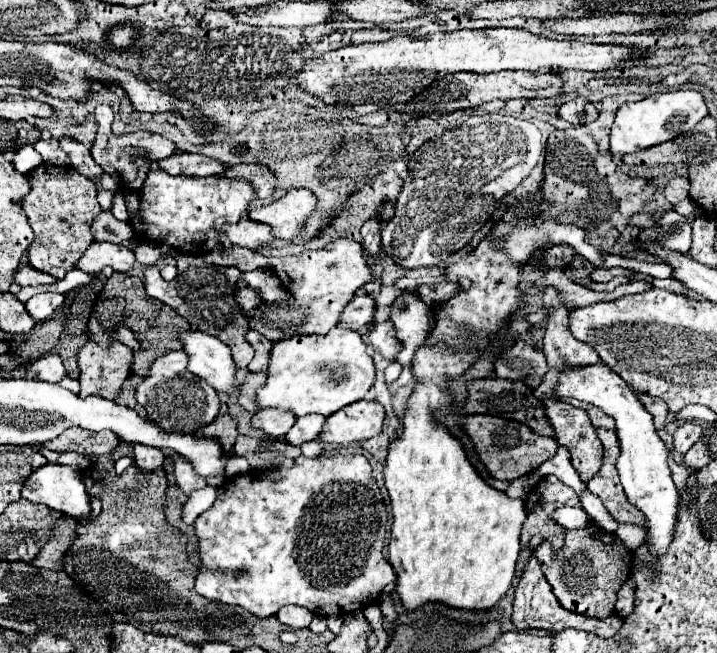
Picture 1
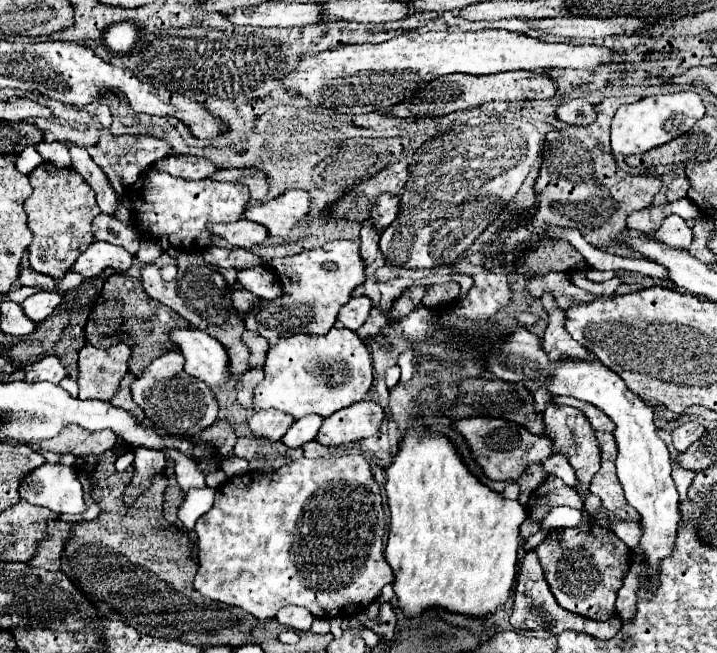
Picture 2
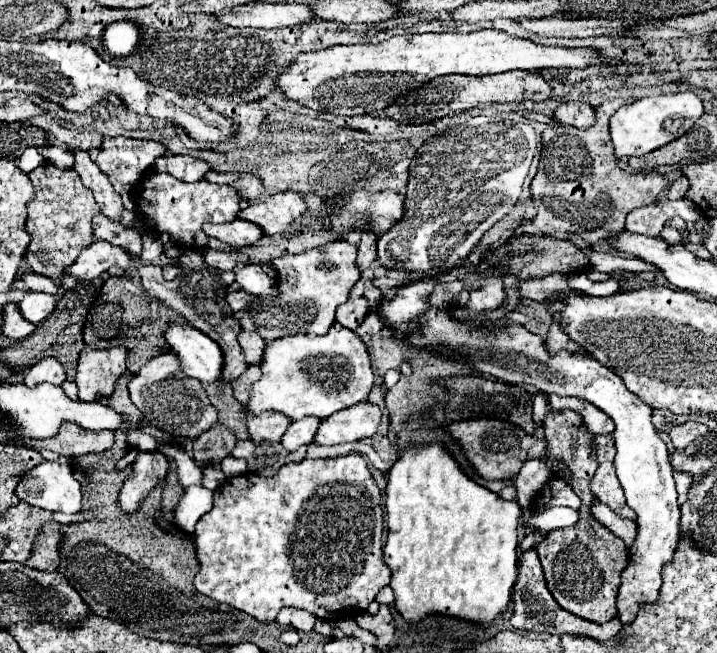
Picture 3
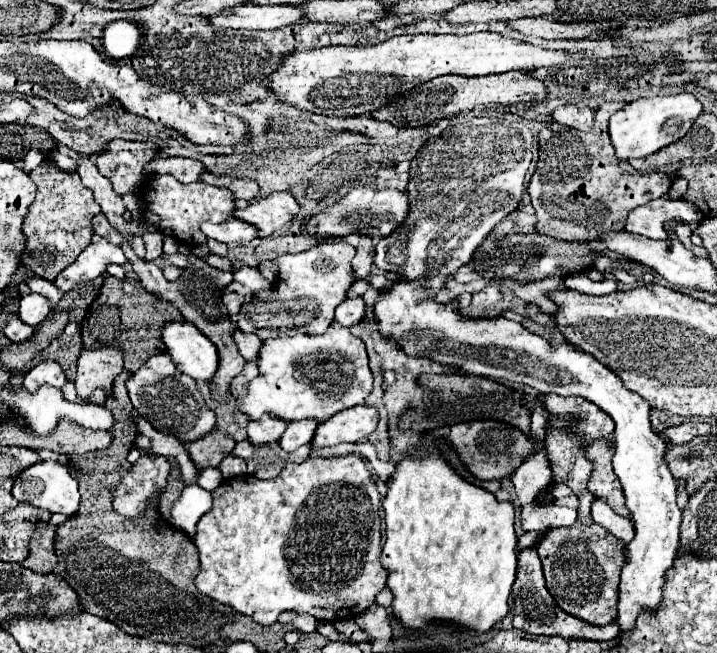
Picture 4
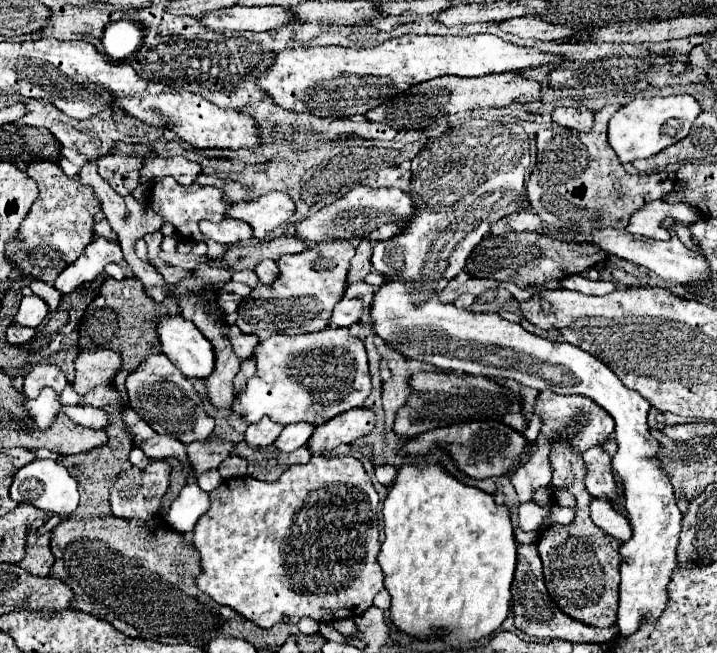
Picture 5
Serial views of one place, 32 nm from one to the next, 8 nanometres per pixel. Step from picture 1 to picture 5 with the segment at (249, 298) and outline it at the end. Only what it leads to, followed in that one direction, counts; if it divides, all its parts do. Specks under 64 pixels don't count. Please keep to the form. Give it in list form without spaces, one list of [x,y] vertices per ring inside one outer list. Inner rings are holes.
[[[220,292],[218,294],[218,306],[226,314],[234,314],[238,310],[240,302],[242,302],[242,298],[236,296],[236,294],[228,294],[228,292]]]

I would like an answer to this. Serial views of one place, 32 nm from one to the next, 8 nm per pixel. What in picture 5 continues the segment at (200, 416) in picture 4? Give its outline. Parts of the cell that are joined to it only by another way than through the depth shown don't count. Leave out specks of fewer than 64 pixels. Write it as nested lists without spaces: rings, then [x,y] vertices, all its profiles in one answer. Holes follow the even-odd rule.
[[[148,356],[134,372],[128,374],[126,390],[130,408],[158,434],[168,434],[176,440],[182,440],[182,444],[204,442],[206,438],[210,438],[214,430],[214,420],[204,412],[202,400],[198,398],[192,384],[166,356]]]

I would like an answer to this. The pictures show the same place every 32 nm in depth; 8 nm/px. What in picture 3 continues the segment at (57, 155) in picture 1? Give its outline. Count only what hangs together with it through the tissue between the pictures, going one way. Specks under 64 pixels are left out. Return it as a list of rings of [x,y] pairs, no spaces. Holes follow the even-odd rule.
[[[46,146],[46,148],[40,148],[40,154],[54,162],[54,166],[62,168],[62,170],[72,170],[74,168],[74,156],[70,152],[64,152],[62,148],[58,146]]]

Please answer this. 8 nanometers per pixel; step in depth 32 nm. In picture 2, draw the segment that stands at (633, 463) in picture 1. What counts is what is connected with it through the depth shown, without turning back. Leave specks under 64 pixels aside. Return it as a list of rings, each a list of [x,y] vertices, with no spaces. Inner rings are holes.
[[[516,328],[510,336],[492,342],[490,352],[480,352],[480,354],[484,356],[482,362],[484,370],[500,380],[506,382],[534,380],[538,386],[548,388],[550,394],[574,396],[578,400],[590,402],[614,420],[616,430],[612,434],[618,444],[618,456],[616,456],[618,480],[624,488],[628,504],[640,514],[640,528],[642,528],[640,542],[632,550],[634,558],[628,572],[624,574],[624,584],[618,590],[618,600],[616,600],[618,618],[622,622],[632,620],[636,614],[638,590],[644,586],[646,592],[654,594],[654,590],[658,588],[660,562],[672,554],[676,544],[678,522],[680,522],[678,492],[670,476],[672,472],[670,456],[666,444],[656,434],[656,426],[652,422],[652,408],[640,396],[630,392],[626,384],[622,384],[622,378],[616,376],[616,372],[602,366],[598,360],[562,358],[550,364],[540,338],[528,332],[526,328]]]

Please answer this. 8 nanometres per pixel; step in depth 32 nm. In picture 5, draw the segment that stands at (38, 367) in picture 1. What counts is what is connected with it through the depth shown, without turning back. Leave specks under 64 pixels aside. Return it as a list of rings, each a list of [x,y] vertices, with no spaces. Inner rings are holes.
[[[38,364],[32,368],[32,372],[24,378],[24,396],[34,400],[42,388],[52,388],[54,392],[62,392],[66,386],[64,374],[52,366],[52,364]]]

